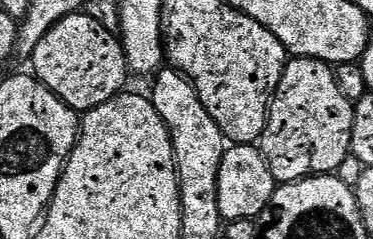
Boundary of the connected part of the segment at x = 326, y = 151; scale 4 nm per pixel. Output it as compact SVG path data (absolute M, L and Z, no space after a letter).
M290 57L273 100L267 124L259 139L274 183L298 182L300 178L329 176L350 157L353 148L354 103L341 91L334 67L317 58Z

